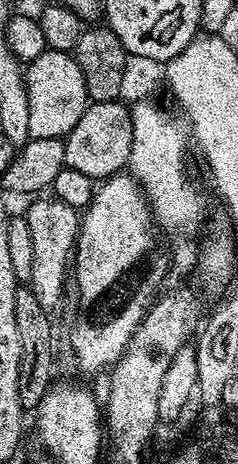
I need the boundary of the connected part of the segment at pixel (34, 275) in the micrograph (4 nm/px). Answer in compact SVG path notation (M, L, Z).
M44 195L26 210L30 223L30 235L34 238L34 267L27 284L34 291L38 303L50 311L56 311L64 297L64 276L69 276L70 262L74 257L76 239L80 236L81 214L70 203L62 203L54 195Z

